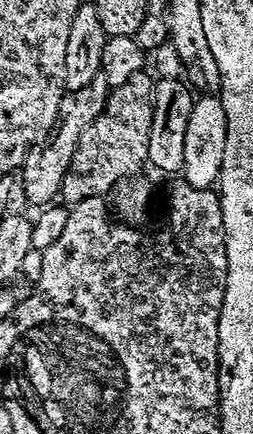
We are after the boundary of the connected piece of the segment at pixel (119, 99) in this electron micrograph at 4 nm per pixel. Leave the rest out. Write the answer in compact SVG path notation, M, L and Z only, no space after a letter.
M141 71L130 75L126 83L110 90L101 113L82 131L78 147L74 147L66 179L60 188L60 197L74 206L87 197L111 194L121 181L127 181L148 165L150 123L154 119L152 96L156 90L153 74Z

